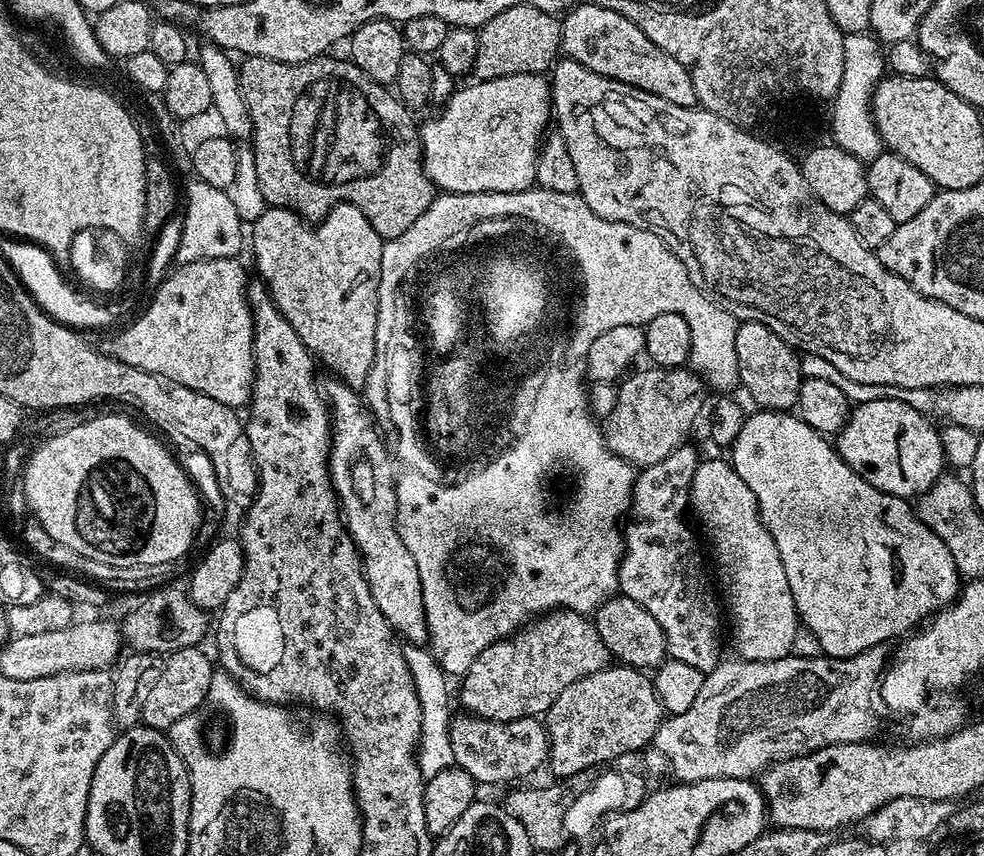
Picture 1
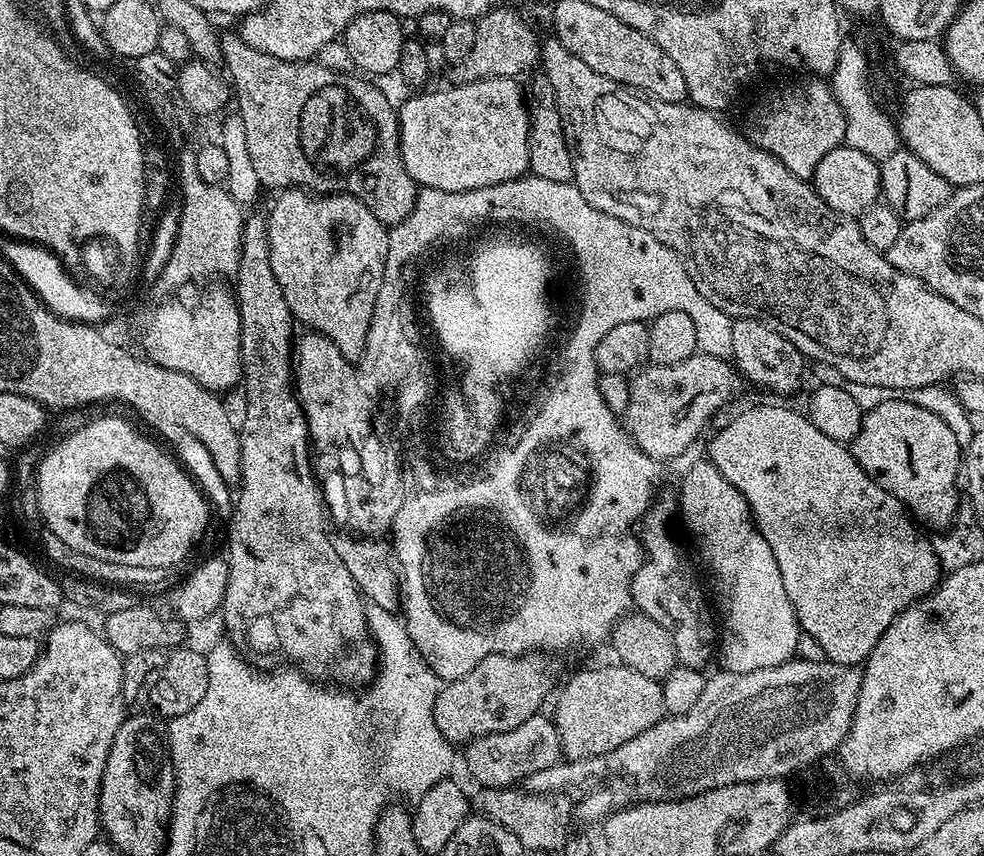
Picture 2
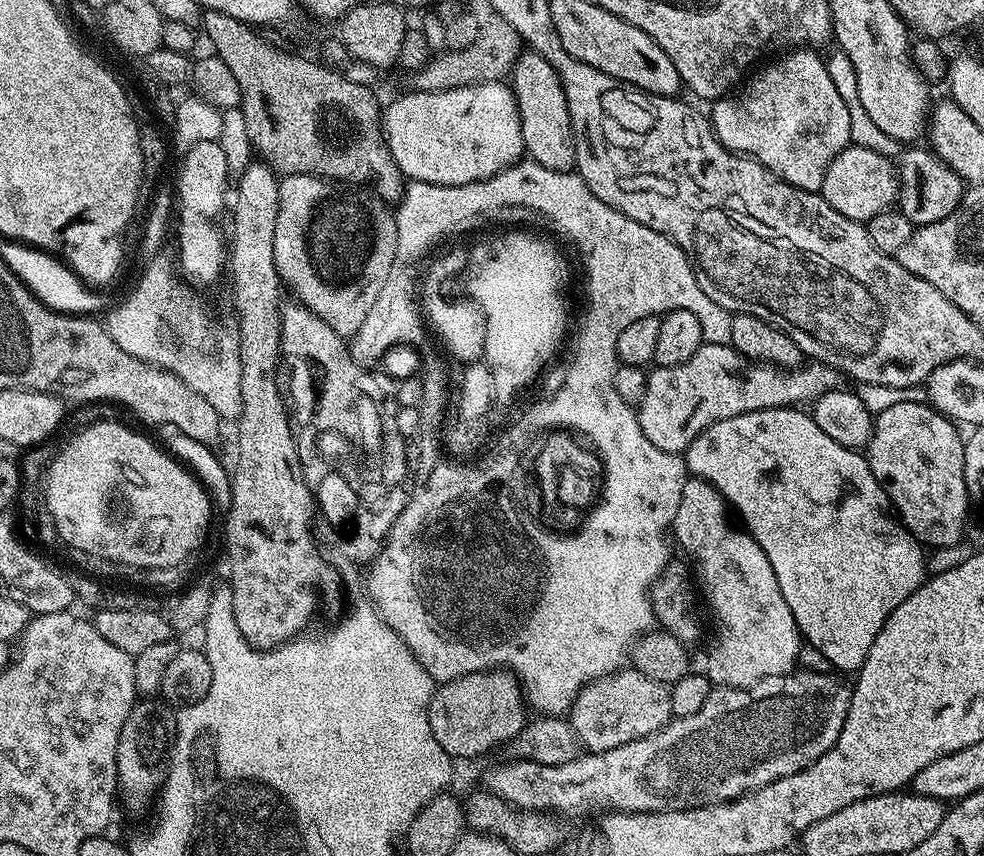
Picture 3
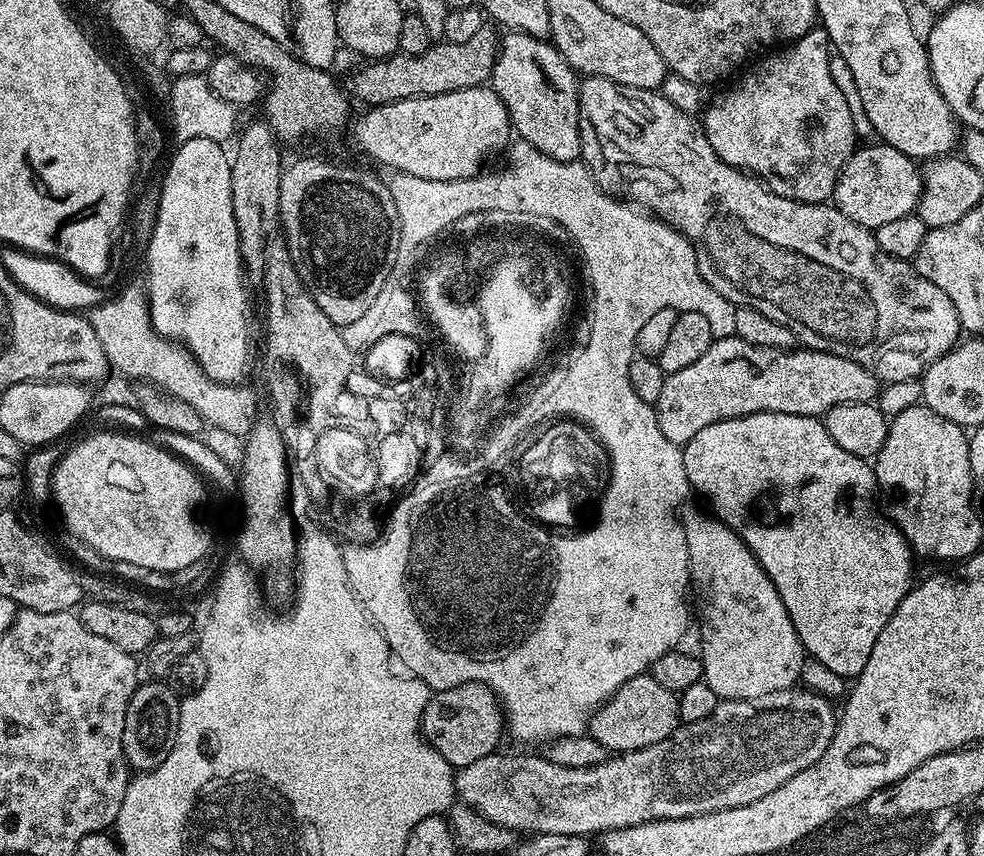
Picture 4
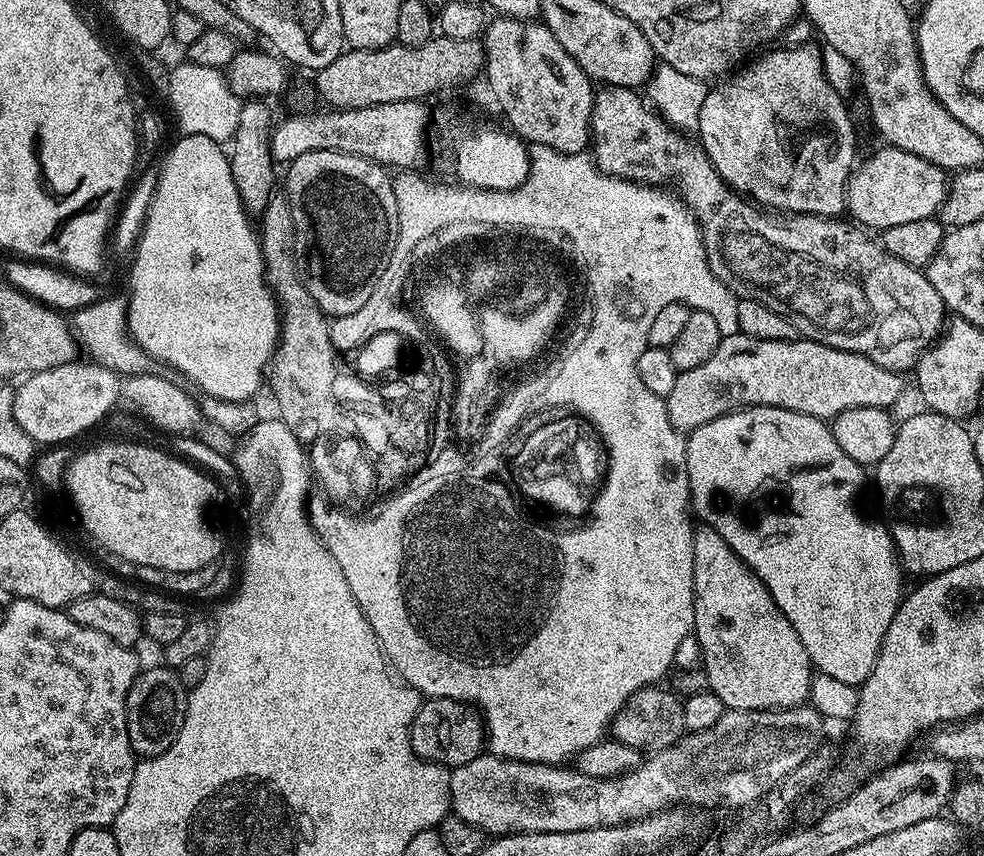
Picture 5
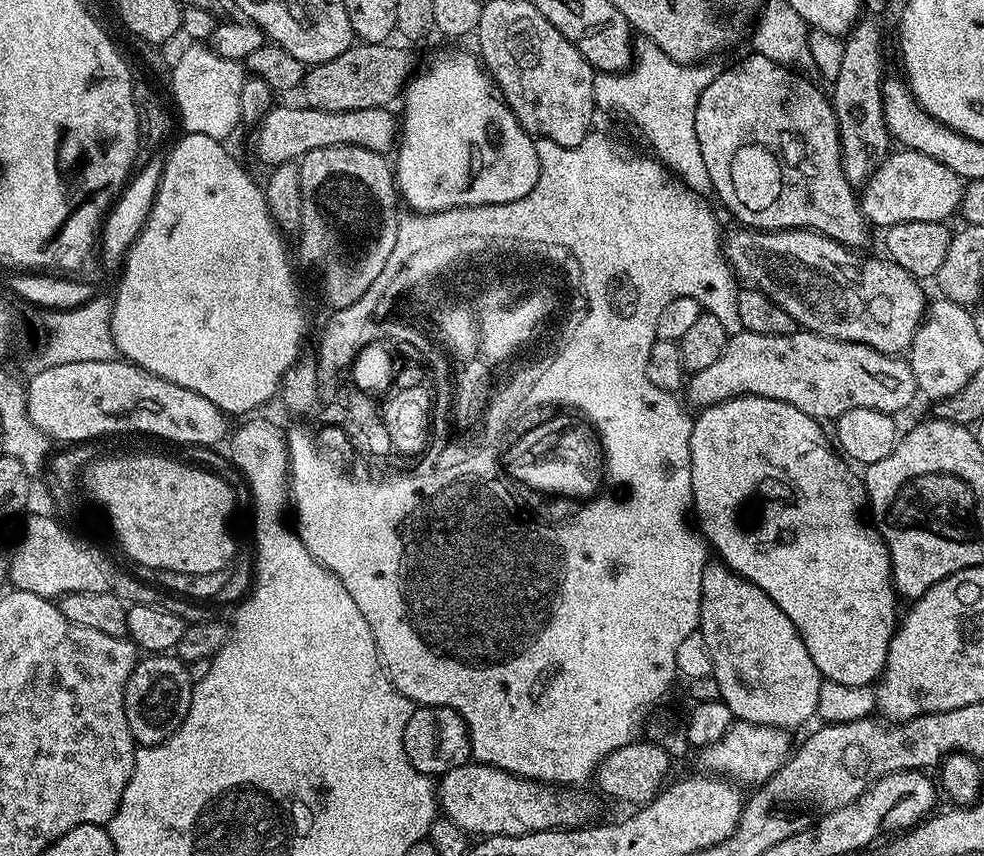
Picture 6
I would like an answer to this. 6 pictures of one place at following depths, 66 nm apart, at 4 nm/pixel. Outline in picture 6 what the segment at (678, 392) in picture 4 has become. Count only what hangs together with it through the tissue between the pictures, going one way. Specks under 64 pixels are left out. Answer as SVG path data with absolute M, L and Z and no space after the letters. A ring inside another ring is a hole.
M798 330L792 336L763 336L762 334L754 334L753 332L738 332L729 335L726 350L722 350L722 358L718 358L718 362L714 362L711 366L706 366L706 370L698 370L691 373L690 379L686 384L686 392L688 388L689 405L697 404L697 409L703 410L709 408L712 404L721 404L732 399L733 396L761 396L762 398L770 398L778 402L786 402L790 406L794 406L798 410L802 410L802 414L813 416L821 422L835 421L837 416L846 414L846 410L854 410L855 408L865 408L866 410L878 410L879 412L887 412L889 414L897 414L903 408L908 408L912 404L912 399L917 399L918 389L914 382L914 374L912 373L912 365L907 359L901 358L899 355L888 356L884 352L874 350L865 344L855 344L854 342L846 342L845 340L835 340L834 338L826 338L820 336L816 332L805 332Z

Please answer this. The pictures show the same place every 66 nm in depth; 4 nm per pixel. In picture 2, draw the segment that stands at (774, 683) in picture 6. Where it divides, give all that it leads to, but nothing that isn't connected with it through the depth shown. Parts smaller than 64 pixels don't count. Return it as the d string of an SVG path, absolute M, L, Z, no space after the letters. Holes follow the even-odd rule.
M703 458L697 464L692 464L688 468L688 474L680 480L680 504L678 500L678 516L684 519L684 524L688 527L688 532L692 535L694 543L700 547L700 556L704 559L704 564L708 567L708 572L712 575L712 584L716 587L716 596L720 599L720 612L724 615L724 624L722 620L722 631L718 636L718 652L724 655L723 667L729 672L753 672L754 670L766 670L770 666L778 666L796 656L796 647L802 635L800 624L796 620L794 614L794 606L790 606L790 597L786 595L786 586L782 586L782 570L778 570L778 562L774 562L774 550L770 550L770 546L766 542L766 538L762 538L760 531L756 529L756 522L752 518L752 511L746 502L746 498L734 486L730 486L730 482L726 482L726 478L722 478L722 470L718 470L718 466L714 466L711 459Z

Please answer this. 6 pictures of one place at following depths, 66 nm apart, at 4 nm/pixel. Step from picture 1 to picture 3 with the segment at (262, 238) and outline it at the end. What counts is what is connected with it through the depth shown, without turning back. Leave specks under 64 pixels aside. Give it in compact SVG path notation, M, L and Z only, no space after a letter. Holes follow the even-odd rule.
M308 172L284 176L280 180L278 202L278 223L274 225L274 262L281 281L287 287L289 284L296 295L293 297L318 314L330 330L345 338L353 337L374 305L393 265L395 243L398 242L393 209L371 191L357 190L343 182L312 176Z

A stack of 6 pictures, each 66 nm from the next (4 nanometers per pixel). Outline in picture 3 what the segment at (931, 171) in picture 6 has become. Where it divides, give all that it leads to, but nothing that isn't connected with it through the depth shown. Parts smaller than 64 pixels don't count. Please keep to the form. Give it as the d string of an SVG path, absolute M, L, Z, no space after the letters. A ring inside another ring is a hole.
M852 144L839 152L834 162L830 162L819 193L827 204L838 210L838 214L851 220L867 222L876 214L889 211L897 203L900 195L897 165L889 157Z

